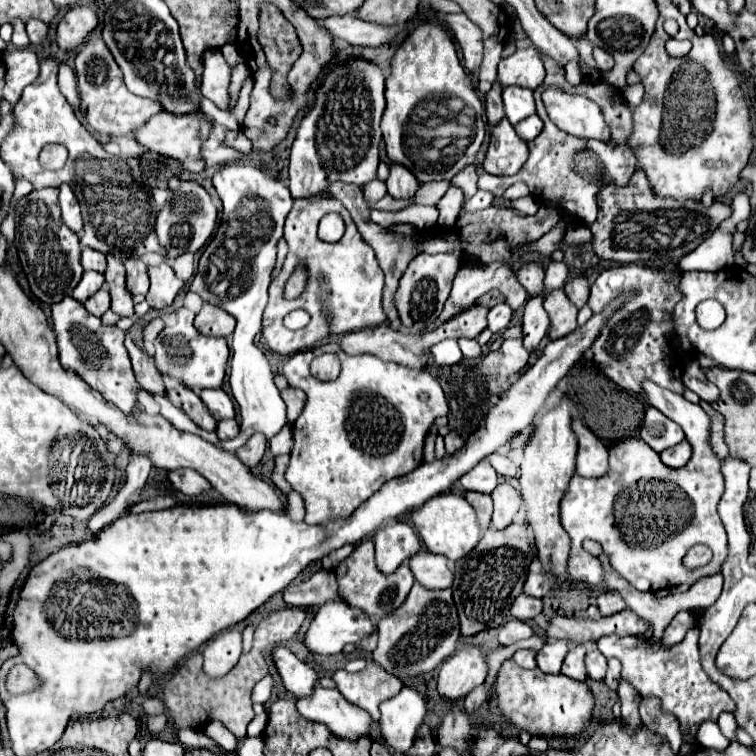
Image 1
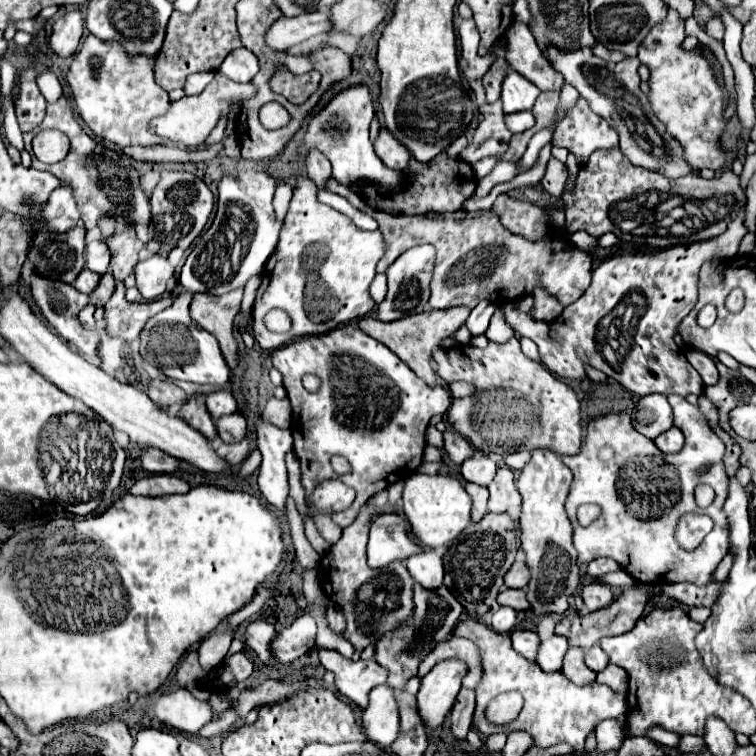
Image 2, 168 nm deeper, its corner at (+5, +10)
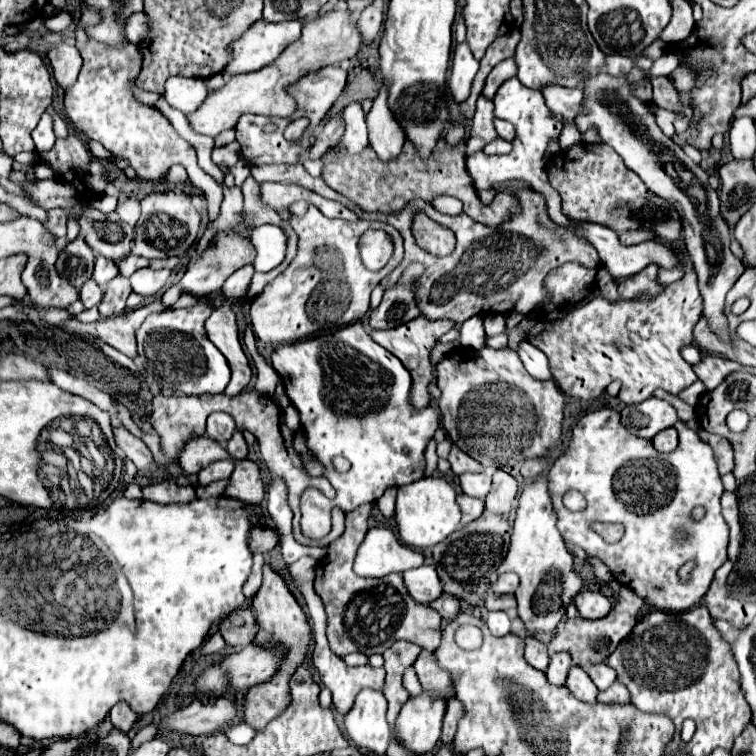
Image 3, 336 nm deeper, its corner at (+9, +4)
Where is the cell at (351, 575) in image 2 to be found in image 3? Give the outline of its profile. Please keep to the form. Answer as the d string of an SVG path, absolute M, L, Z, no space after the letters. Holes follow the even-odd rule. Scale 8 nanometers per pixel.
M362 505L346 513L344 533L328 545L330 553L324 557L316 569L314 589L322 597L328 613L328 641L330 649L344 657L348 653L384 653L394 641L404 639L418 643L426 651L434 651L440 645L440 615L428 607L418 605L406 591L400 575L386 575L380 579L364 579L352 571L356 549L366 537L368 515L372 505ZM330 559L330 563L328 563Z

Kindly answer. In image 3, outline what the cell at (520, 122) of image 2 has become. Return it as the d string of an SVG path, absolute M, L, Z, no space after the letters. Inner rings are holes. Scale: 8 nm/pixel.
M494 119L494 127L496 127L498 135L500 135L504 141L512 141L512 139L514 139L514 125L512 125L512 123L502 121L502 119Z

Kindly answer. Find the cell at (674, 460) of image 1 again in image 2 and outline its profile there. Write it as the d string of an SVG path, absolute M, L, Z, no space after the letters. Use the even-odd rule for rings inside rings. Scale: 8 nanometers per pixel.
M672 427L666 433L662 433L654 443L662 453L678 453L684 447L684 435L678 427Z

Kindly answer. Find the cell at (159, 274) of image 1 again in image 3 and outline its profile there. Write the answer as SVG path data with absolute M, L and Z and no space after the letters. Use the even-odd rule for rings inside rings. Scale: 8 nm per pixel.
M142 267L132 273L130 283L132 291L142 295L142 297L154 297L168 281L170 271L168 269L152 269L152 267Z

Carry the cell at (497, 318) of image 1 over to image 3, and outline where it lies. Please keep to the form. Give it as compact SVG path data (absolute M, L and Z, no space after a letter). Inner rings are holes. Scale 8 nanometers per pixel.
M470 317L468 321L462 323L460 343L464 347L472 347L472 349L486 347L486 335L484 335L484 327L482 327L480 317Z

